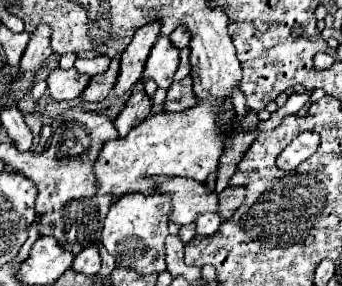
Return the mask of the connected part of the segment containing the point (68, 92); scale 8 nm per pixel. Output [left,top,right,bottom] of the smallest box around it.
[48,68,90,102]

